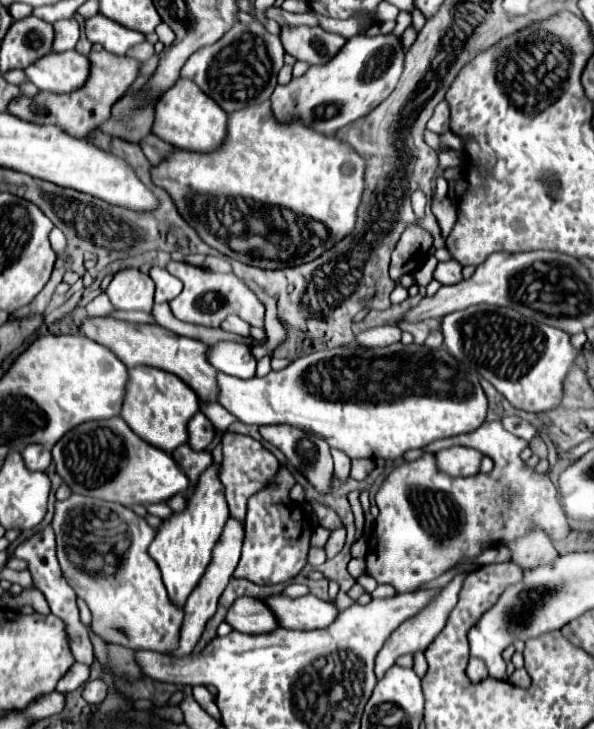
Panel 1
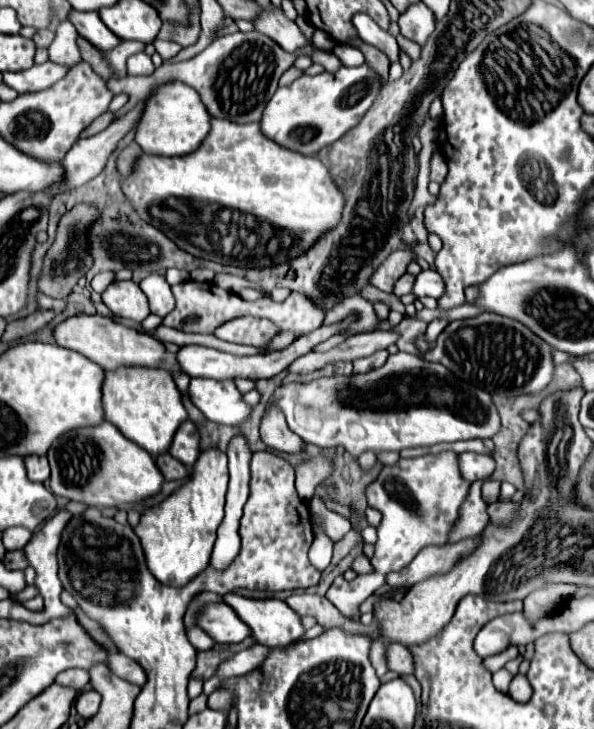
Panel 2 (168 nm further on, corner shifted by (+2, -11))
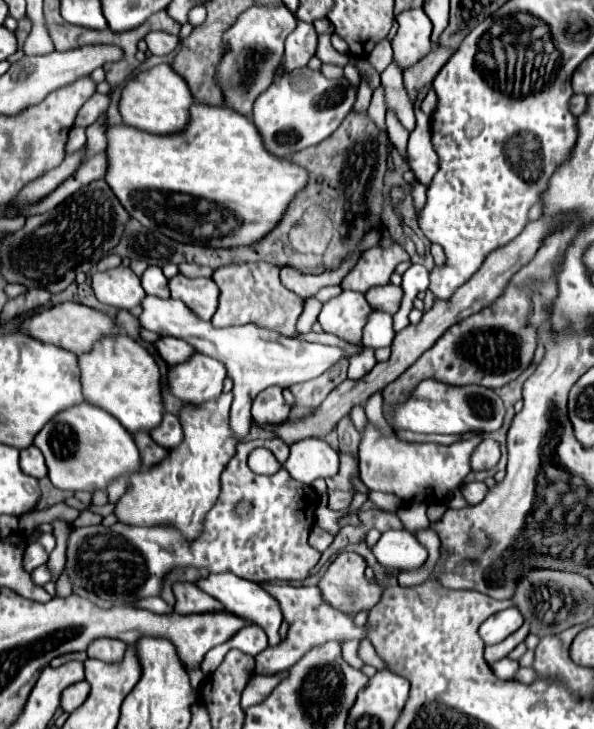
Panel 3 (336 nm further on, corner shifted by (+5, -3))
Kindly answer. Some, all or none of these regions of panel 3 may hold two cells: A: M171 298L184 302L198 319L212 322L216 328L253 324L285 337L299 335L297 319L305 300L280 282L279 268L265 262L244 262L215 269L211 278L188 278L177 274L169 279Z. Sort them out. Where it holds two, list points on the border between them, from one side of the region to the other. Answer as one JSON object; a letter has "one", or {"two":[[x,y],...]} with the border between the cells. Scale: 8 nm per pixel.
{"A":{"two":[[211,277],[219,289],[217,308],[211,317],[211,321]]}}

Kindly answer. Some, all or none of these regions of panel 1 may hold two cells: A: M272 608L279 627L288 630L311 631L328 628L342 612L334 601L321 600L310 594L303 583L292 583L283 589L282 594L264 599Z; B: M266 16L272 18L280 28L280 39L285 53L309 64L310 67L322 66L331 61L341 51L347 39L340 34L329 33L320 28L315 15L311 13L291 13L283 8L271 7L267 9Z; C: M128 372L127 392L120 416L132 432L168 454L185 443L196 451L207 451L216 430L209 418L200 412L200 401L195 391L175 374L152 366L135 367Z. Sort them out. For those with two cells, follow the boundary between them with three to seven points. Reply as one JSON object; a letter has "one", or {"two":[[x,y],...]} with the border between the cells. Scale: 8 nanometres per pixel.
{"A":{"two":[[309,593],[299,597],[289,597],[282,594]]},"B":{"two":[[317,25],[299,25],[281,27]]},"C":{"two":[[199,410],[187,422],[188,442]]}}

